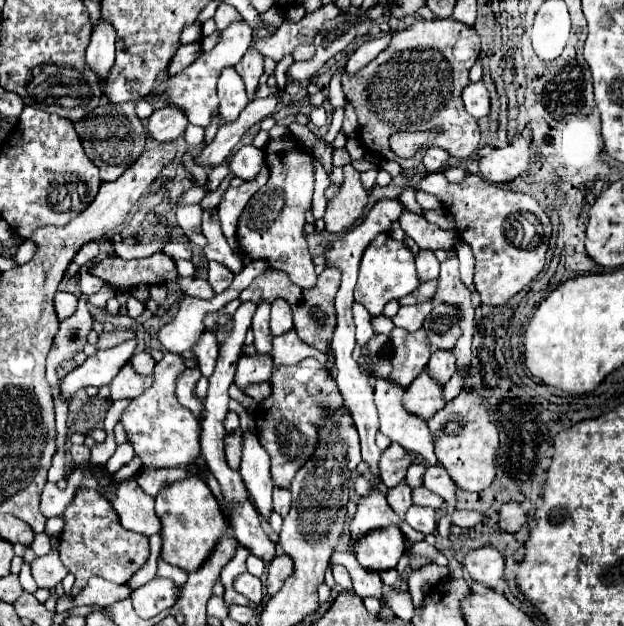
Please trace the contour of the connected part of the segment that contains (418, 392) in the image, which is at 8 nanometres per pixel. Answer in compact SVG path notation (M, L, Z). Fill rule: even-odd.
M424 369L406 389L402 399L406 411L412 411L420 415L422 419L430 419L438 409L442 409L444 403L444 385L440 385L428 369Z

